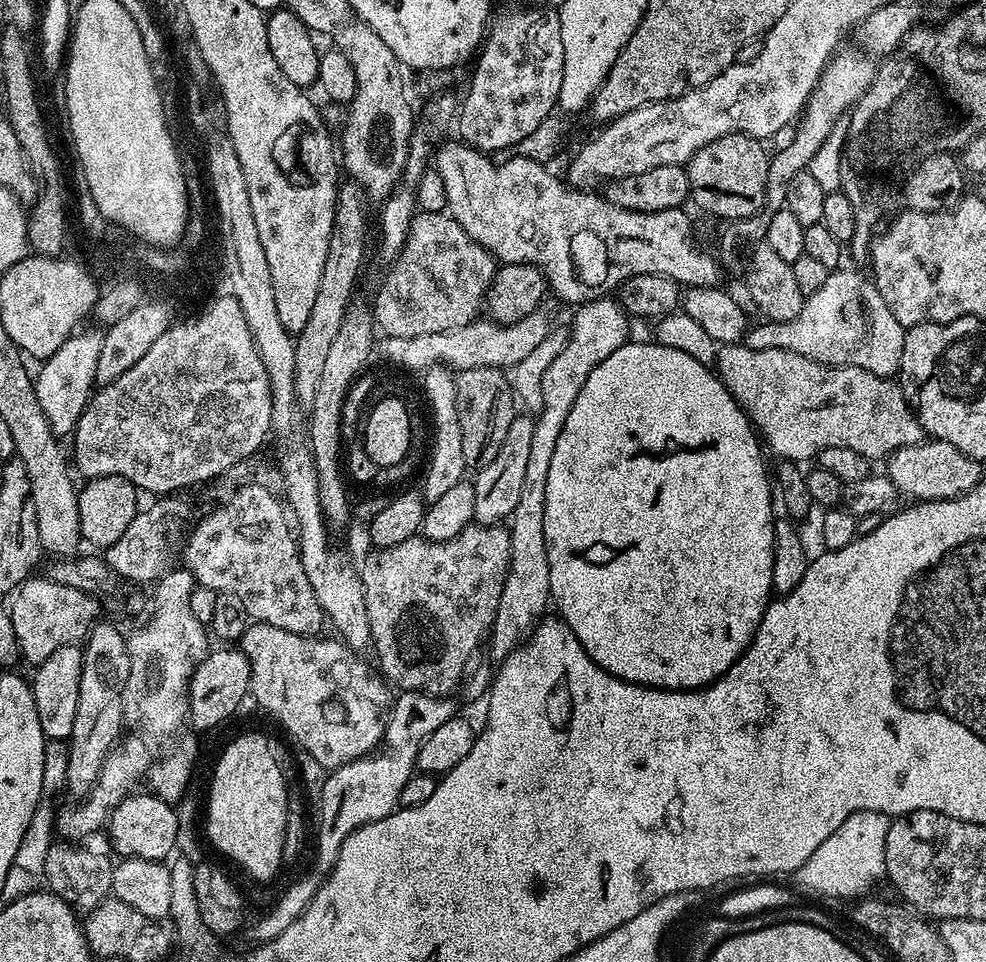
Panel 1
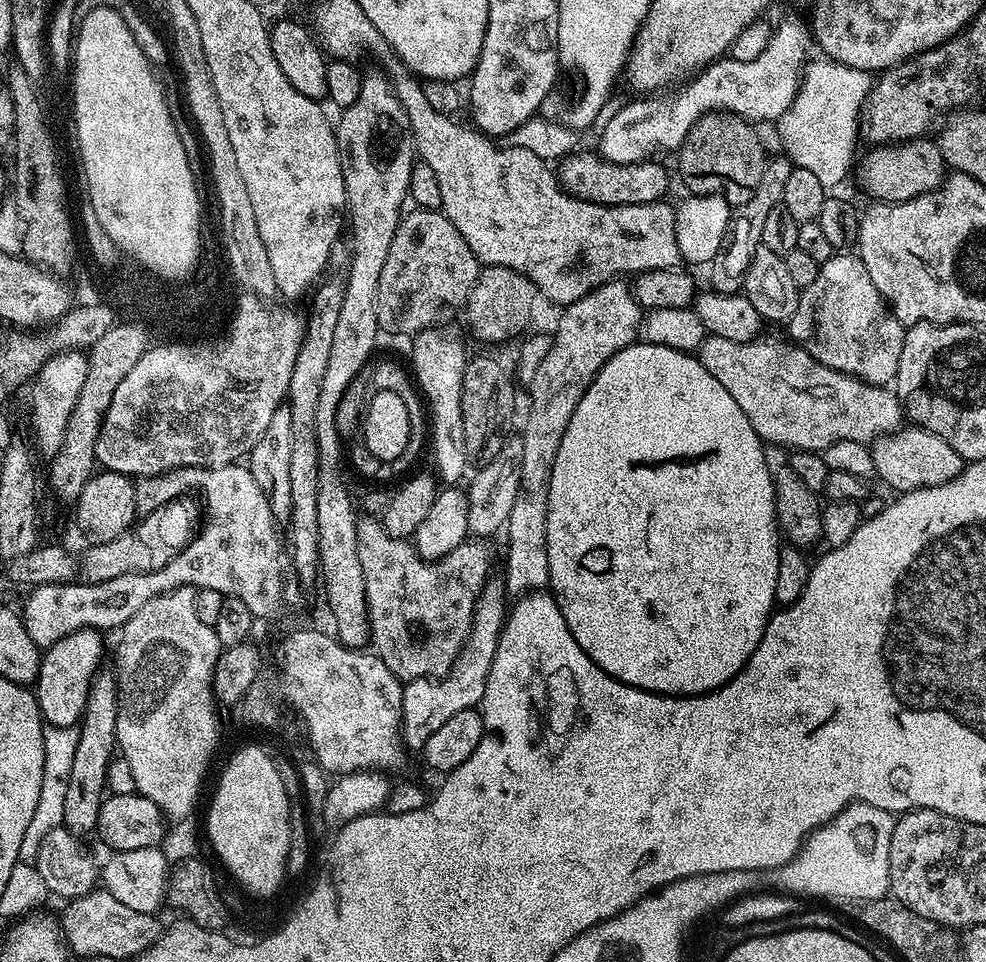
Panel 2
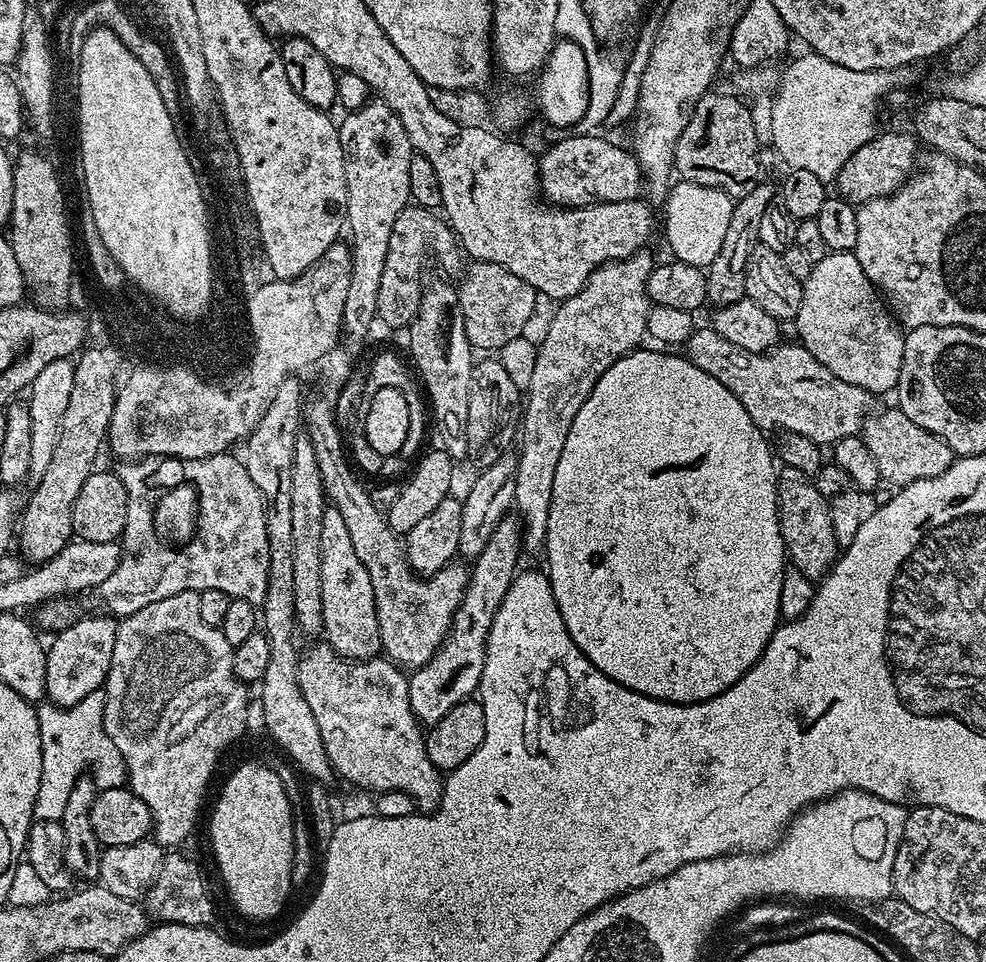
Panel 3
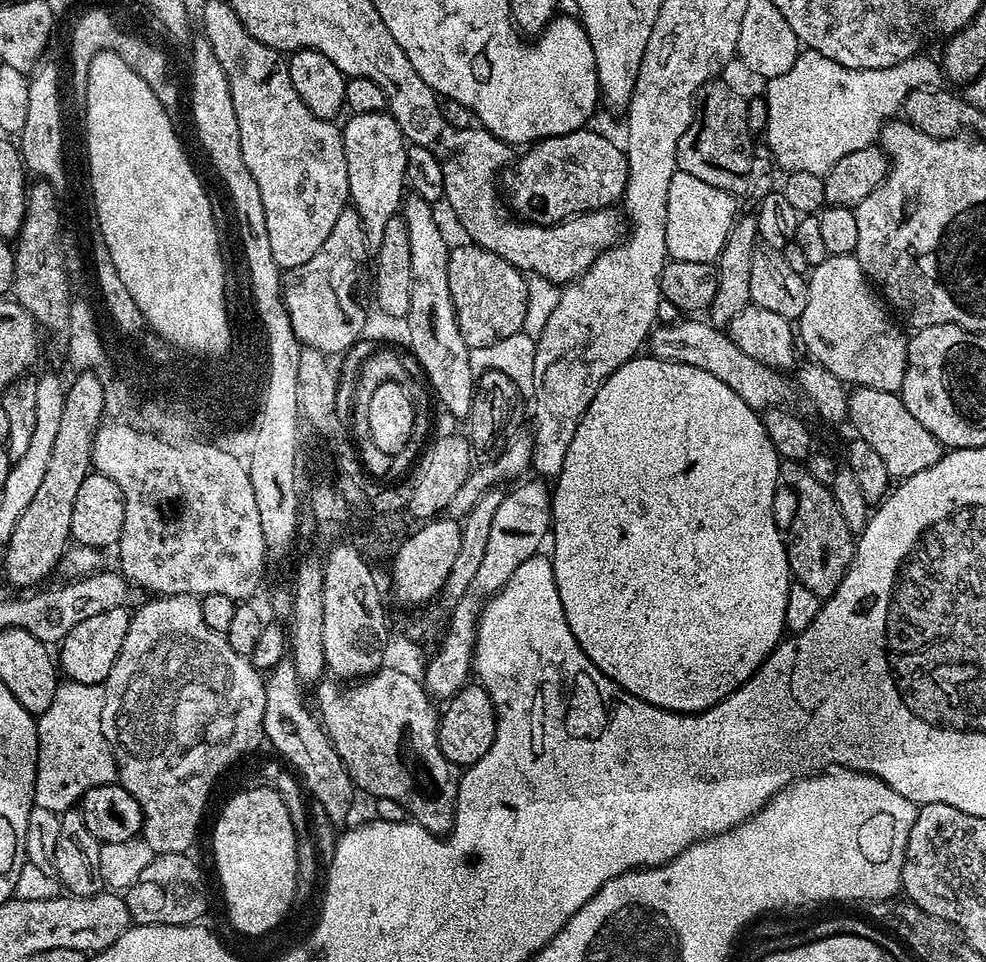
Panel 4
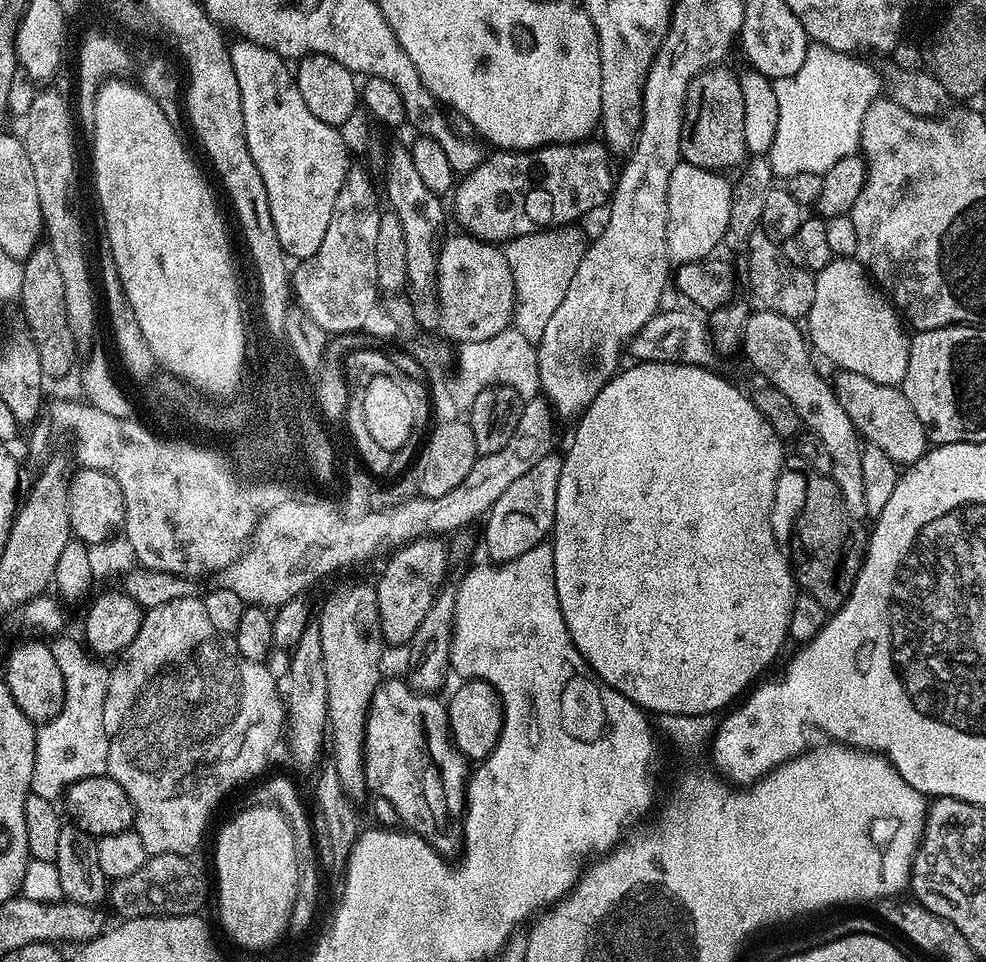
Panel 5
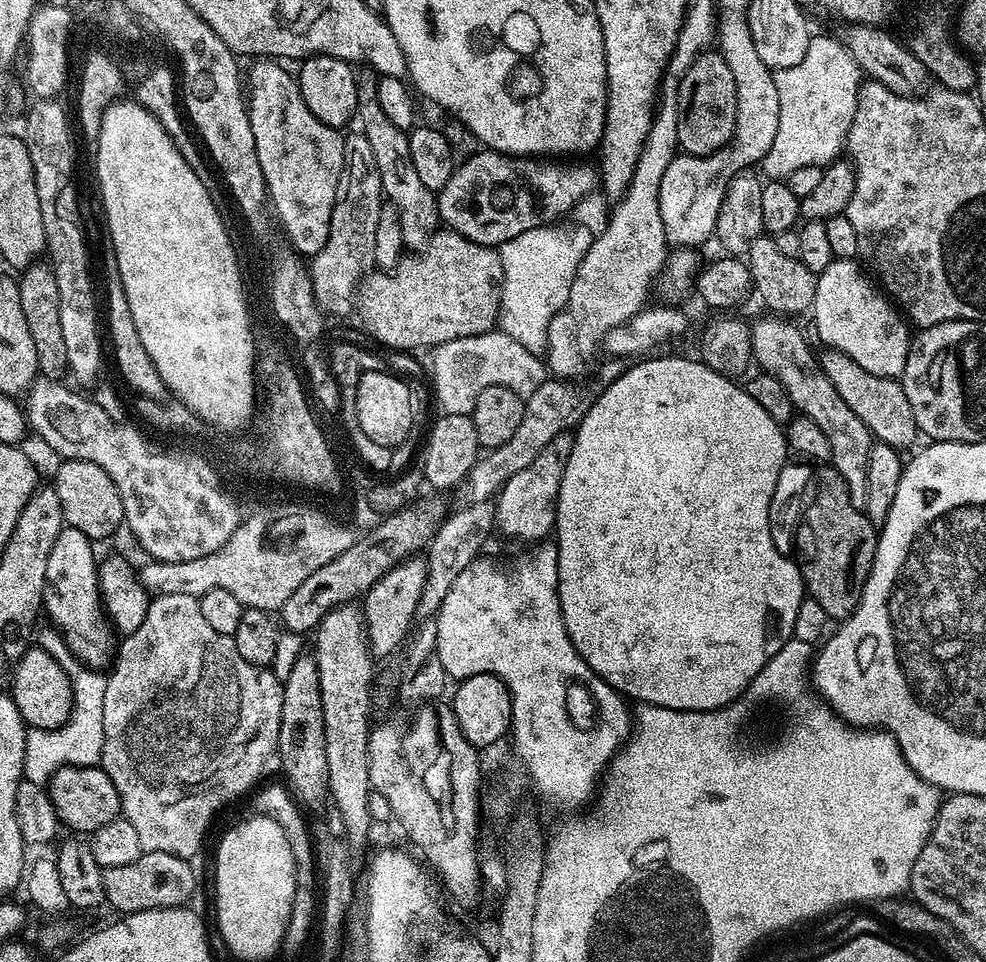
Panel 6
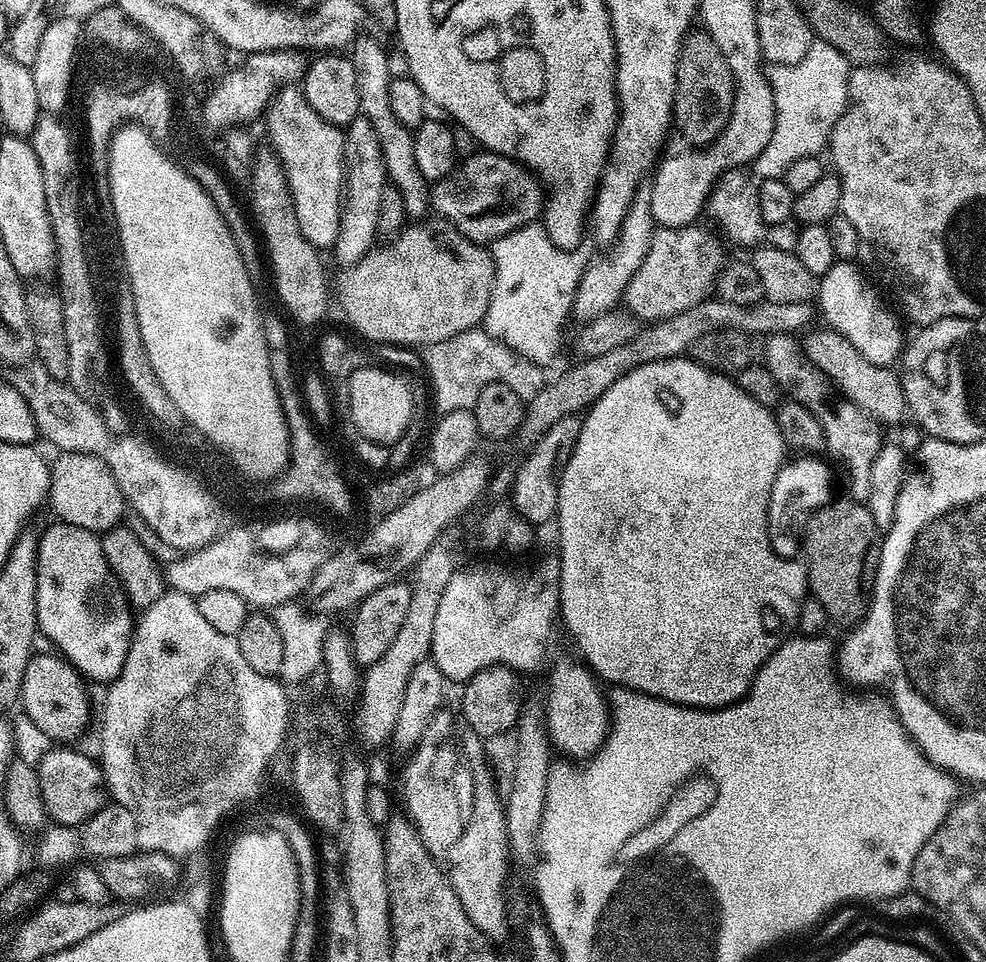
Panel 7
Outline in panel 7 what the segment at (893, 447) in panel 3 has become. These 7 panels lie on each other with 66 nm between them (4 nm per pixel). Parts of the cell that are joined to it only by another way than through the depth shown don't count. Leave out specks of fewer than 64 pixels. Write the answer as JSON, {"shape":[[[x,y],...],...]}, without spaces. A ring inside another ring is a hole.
{"shape":[[[820,326],[817,332],[809,331],[808,337],[802,340],[802,356],[809,364],[820,371],[821,375],[832,380],[840,387],[840,392],[845,401],[857,404],[869,416],[872,416],[881,425],[899,425],[906,416],[906,405],[904,402],[904,388],[900,385],[900,378],[891,367],[882,368],[874,366],[872,362],[866,362],[842,334]]]}

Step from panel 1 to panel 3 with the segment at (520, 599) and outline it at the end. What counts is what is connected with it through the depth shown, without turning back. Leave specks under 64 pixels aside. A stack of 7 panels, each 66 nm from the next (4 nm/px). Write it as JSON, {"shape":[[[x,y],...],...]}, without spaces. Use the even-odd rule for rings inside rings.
{"shape":[[[651,251],[635,252],[625,260],[611,260],[604,264],[568,300],[559,301],[556,313],[544,332],[544,341],[539,341],[534,376],[526,391],[526,403],[522,408],[522,423],[518,428],[518,459],[516,461],[516,485],[514,486],[514,508],[522,521],[522,544],[525,549],[540,552],[544,547],[544,535],[548,529],[550,494],[554,490],[554,470],[558,470],[558,458],[566,447],[566,434],[570,434],[570,422],[574,414],[582,410],[582,402],[594,390],[598,378],[637,347],[647,333],[647,316],[650,301],[647,294],[647,279],[654,267]]]}

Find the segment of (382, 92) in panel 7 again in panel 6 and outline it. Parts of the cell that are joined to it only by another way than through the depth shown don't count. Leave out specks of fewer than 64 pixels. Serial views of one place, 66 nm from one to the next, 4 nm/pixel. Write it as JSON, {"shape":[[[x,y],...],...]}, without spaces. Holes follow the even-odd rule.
{"shape":[[[359,77],[356,85],[356,116],[359,131],[370,142],[370,150],[374,150],[374,162],[378,162],[378,174],[382,174],[382,190],[387,203],[393,204],[398,210],[398,222],[402,222],[402,238],[409,249],[419,250],[427,245],[428,240],[441,227],[439,199],[419,178],[414,161],[410,158],[410,142],[408,132],[394,126],[385,111],[378,104],[376,90],[377,77]]]}

